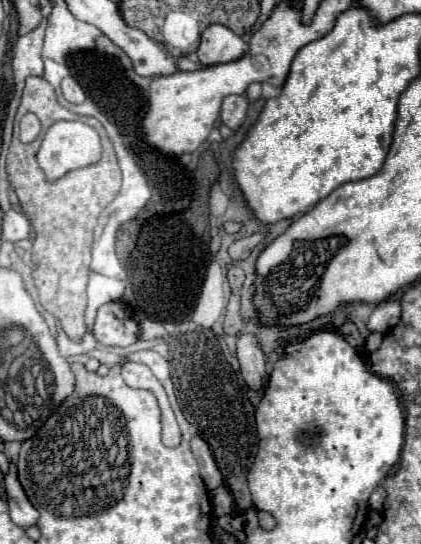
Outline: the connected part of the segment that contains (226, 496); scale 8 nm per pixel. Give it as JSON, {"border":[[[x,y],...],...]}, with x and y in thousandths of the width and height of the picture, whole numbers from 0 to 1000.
{"border":[[[534,892],[515,895],[511,903],[501,903],[501,917],[506,917],[506,932],[511,932],[506,943],[515,950],[544,947],[553,939],[553,914],[549,914],[549,903]]]}

